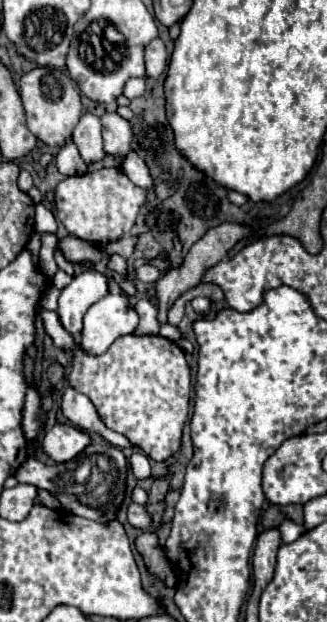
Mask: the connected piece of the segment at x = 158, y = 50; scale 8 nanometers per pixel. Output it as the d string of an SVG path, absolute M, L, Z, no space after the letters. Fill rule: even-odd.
M154 39L146 45L146 75L148 77L158 77L166 69L168 63L168 53L162 43L162 39Z

